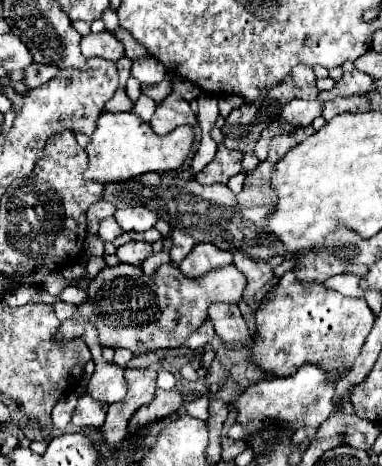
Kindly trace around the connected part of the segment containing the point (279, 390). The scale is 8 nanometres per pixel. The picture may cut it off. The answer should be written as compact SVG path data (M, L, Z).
M307 363L303 365L295 375L289 377L275 377L271 381L261 381L251 385L237 401L235 405L239 409L237 421L247 427L251 425L249 431L245 431L245 441L249 445L249 437L261 427L265 419L281 419L281 425L295 425L295 443L303 439L313 439L317 435L317 427L333 413L335 409L335 383L329 381L327 371L319 369L319 365Z

